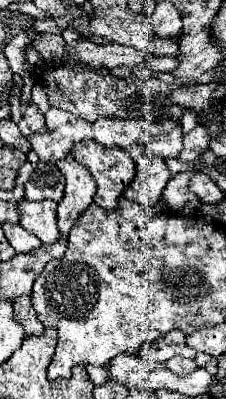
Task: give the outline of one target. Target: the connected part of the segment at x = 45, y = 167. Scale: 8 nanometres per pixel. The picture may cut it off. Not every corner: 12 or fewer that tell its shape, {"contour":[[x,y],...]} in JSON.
{"contour":[[39,162],[25,182],[25,200],[63,198],[55,164]]}

